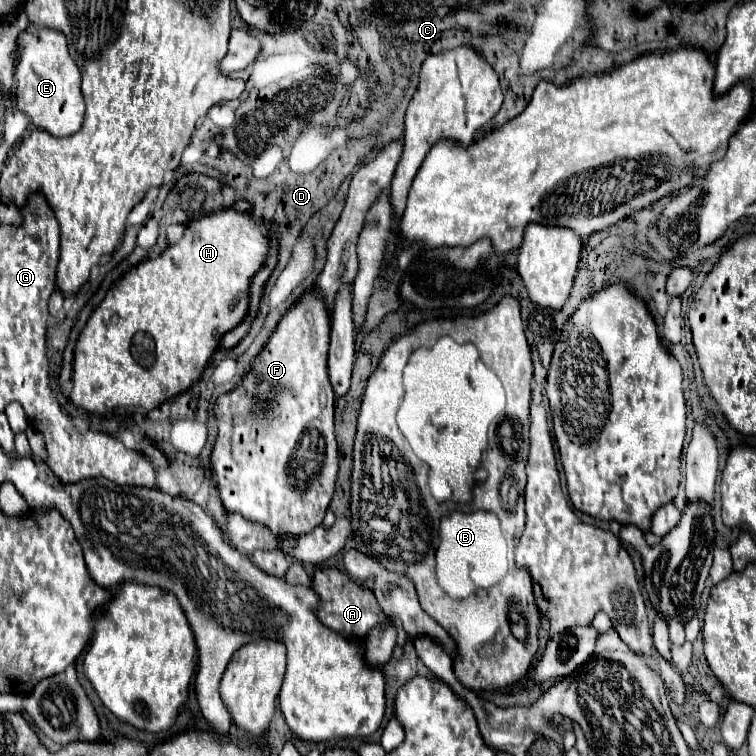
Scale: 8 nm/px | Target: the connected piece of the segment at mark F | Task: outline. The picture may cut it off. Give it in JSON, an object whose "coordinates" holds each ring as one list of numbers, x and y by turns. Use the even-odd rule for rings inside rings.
{"coordinates":[[310,290,302,296,300,302,296,302,280,320,278,328,272,332,268,344,264,346,264,350,256,356,252,370,242,378,246,380,246,392,242,392,240,388,220,396,216,400,216,420,218,420,218,436,216,436,216,444,212,450,212,472,216,476,216,488,220,492,222,504,228,512,238,512,248,520,254,522,262,522,266,524,274,534,280,536,296,536,296,534,304,534,310,532,312,528,316,528,318,524,322,524,324,520,324,512,332,500,334,494,334,482,336,482,336,474,338,474,338,450,336,450,336,438,334,438,334,392,328,380,328,346,330,346,330,316,326,312,326,306,322,304,322,298,316,294,316,290]]}

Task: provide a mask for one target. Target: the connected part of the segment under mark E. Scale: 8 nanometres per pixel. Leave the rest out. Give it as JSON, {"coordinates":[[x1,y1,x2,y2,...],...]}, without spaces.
{"coordinates":[[40,28,36,36,24,32,18,40,20,62,14,74,16,104,30,116,32,124,52,136,68,136,80,130,84,120,84,98,80,92,80,70,68,54,66,36,52,28]]}

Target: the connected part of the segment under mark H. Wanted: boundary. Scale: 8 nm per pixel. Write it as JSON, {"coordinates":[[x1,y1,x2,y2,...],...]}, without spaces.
{"coordinates":[[230,206,230,208,218,210,218,212,210,214,210,216,198,218,196,222,190,222,186,226,182,238,176,244,168,246,158,258,144,260,144,262,140,262,138,266,128,271,120,279,120,282,108,290,106,298,100,302,100,306,88,318,80,338,76,342,76,350,74,350,74,374,72,374,74,388,72,388,72,394,70,394,72,402,78,408,84,408,84,410,88,410,92,414,128,416,128,418,132,418,138,412,140,414,148,414,150,410,158,408,162,402,166,402,166,400,178,396,180,392,188,390,202,376,206,364,210,362,210,356,218,350,222,336,226,332,234,330,242,322,242,318,246,316,248,304,250,304,250,280,264,266,268,250,270,250,270,226,264,224,264,222,256,222,248,210,236,210,234,206]]}

